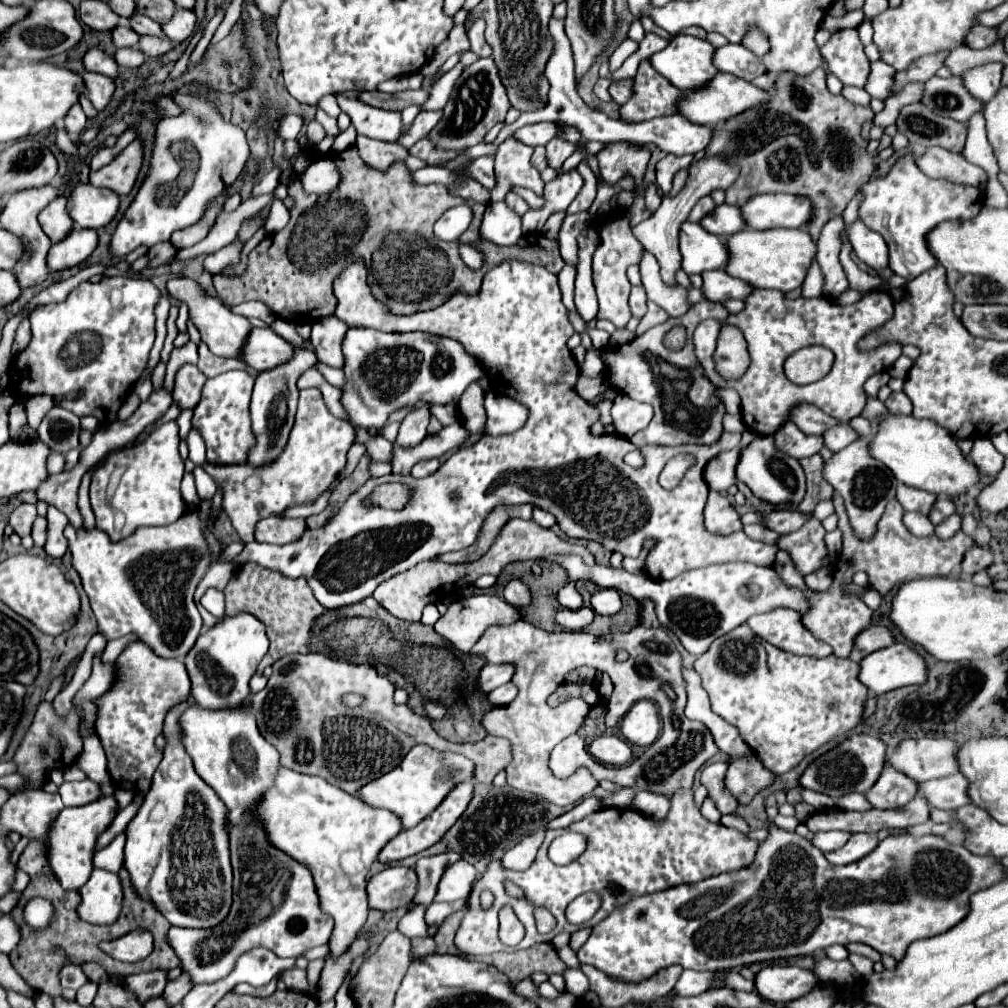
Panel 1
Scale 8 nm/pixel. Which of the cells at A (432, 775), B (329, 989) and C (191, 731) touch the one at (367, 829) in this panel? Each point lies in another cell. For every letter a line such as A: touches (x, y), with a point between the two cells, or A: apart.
A: touches (380, 808)
B: touches (344, 952)
C: touches (290, 856)

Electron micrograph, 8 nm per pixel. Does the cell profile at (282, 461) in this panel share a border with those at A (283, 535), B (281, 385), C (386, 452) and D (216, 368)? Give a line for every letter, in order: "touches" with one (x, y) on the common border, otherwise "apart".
A: touches (262, 519)
B: touches (287, 437)
C: touches (356, 434)
D: apart

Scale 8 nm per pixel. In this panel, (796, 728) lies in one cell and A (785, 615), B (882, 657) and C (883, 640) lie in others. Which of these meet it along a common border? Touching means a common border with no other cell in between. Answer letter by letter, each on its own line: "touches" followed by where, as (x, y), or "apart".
A: touches (783, 649)
B: touches (860, 681)
C: touches (852, 660)

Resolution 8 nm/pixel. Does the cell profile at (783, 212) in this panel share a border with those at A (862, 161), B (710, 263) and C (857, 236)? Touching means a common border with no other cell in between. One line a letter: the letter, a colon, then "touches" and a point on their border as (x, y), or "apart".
A: touches (786, 193)
B: apart
C: apart

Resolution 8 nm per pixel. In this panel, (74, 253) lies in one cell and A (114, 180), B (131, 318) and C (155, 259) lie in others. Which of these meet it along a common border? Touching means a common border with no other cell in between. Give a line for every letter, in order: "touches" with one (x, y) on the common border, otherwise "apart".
A: apart
B: apart
C: apart

